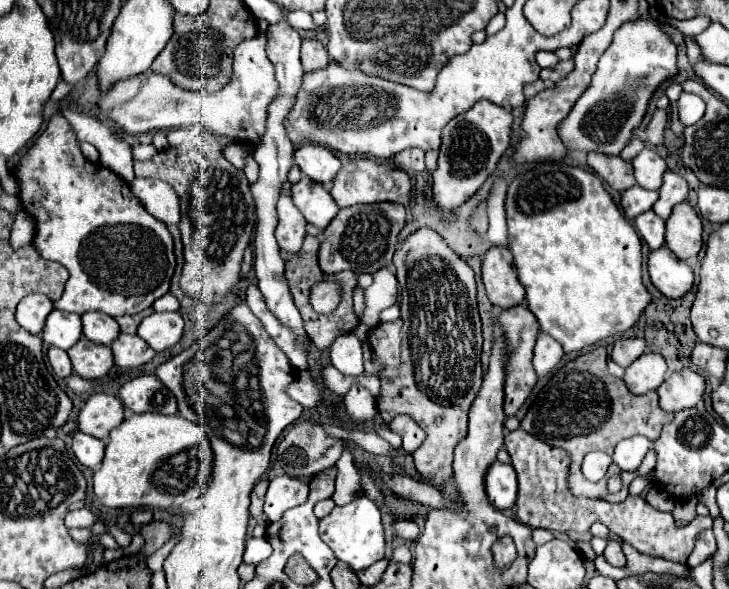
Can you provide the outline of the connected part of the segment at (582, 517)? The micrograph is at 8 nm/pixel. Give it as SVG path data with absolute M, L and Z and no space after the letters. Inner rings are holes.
M522 428L508 432L504 440L504 446L512 458L512 466L518 472L518 500L514 514L520 522L528 524L530 528L546 528L552 532L576 530L584 534L594 522L602 522L608 526L608 530L622 536L624 542L634 546L638 552L662 556L674 562L686 562L690 552L694 550L696 536L712 528L710 516L696 516L688 526L678 528L674 524L672 514L654 510L642 496L628 496L624 502L618 504L584 496L578 498L570 492L568 486L570 456L564 450L544 444L542 440L524 432Z

